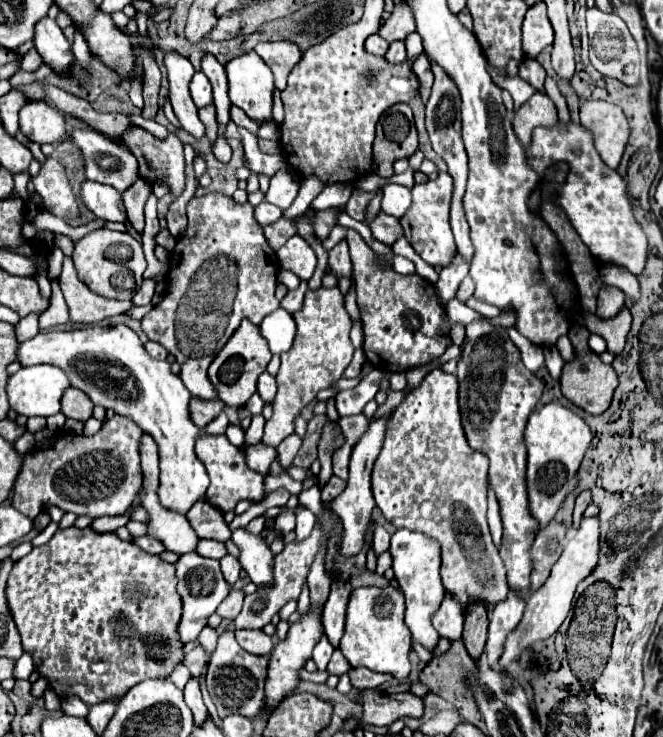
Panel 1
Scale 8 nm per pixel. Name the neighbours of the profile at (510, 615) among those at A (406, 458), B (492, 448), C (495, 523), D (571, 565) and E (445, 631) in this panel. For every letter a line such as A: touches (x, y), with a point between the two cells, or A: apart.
A: touches (500, 601)
B: touches (517, 594)
C: apart
D: touches (512, 631)
E: apart

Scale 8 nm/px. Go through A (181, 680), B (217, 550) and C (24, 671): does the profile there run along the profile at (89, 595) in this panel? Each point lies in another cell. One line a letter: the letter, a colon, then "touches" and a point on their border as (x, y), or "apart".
A: touches (173, 669)
B: apart
C: touches (31, 657)

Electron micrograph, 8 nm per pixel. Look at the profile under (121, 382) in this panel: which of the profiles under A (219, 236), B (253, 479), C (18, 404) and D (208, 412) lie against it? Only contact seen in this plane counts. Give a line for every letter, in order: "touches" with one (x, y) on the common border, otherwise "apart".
A: touches (184, 385)
B: touches (201, 463)
C: touches (53, 365)
D: touches (190, 417)

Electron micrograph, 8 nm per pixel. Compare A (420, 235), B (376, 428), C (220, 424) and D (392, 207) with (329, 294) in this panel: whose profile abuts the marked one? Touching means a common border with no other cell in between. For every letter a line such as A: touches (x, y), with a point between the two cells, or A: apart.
A: apart
B: apart
C: apart
D: apart

